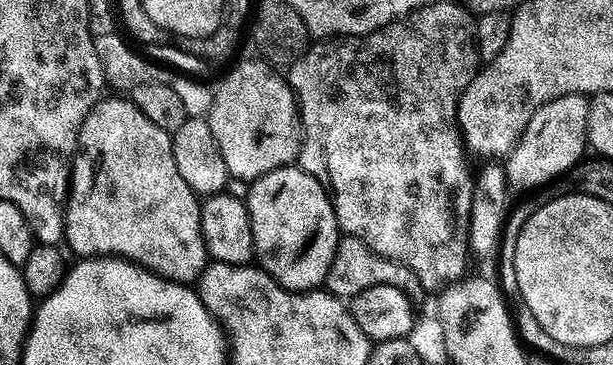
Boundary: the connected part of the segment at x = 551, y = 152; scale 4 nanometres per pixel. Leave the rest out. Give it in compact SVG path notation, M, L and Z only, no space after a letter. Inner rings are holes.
M569 94L568 96L560 96L556 100L552 100L548 104L544 104L534 115L532 120L528 120L528 124L524 128L524 132L518 137L518 143L513 146L509 154L505 155L504 163L506 168L506 180L511 191L530 190L526 192L534 192L537 186L546 186L555 180L567 174L571 168L577 166L583 161L584 155L588 150L586 141L586 121L588 120L588 112L590 104L587 95Z

